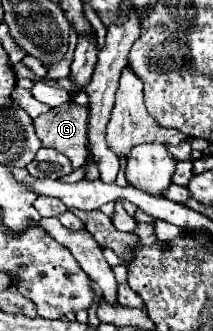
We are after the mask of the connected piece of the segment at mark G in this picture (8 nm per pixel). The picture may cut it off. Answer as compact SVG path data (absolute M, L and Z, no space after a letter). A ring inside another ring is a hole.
M65 102L49 112L33 118L33 128L45 148L63 152L73 168L81 168L89 160L87 148L87 108Z

